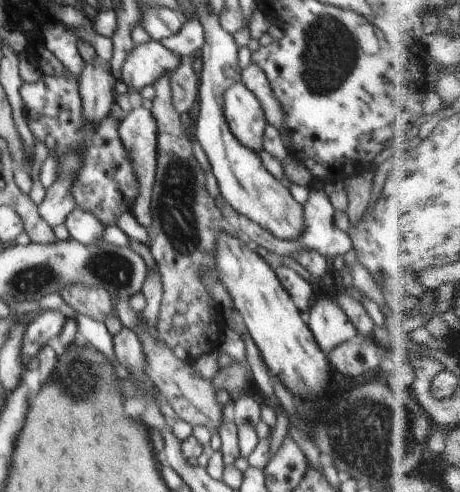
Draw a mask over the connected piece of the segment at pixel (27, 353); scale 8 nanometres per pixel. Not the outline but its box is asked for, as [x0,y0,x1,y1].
[22,309,64,375]

